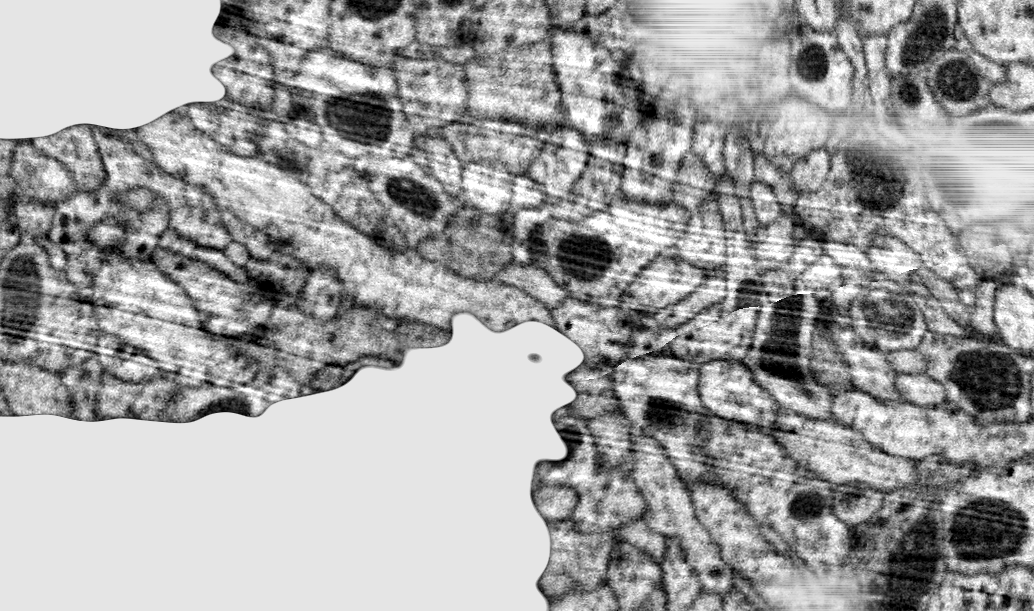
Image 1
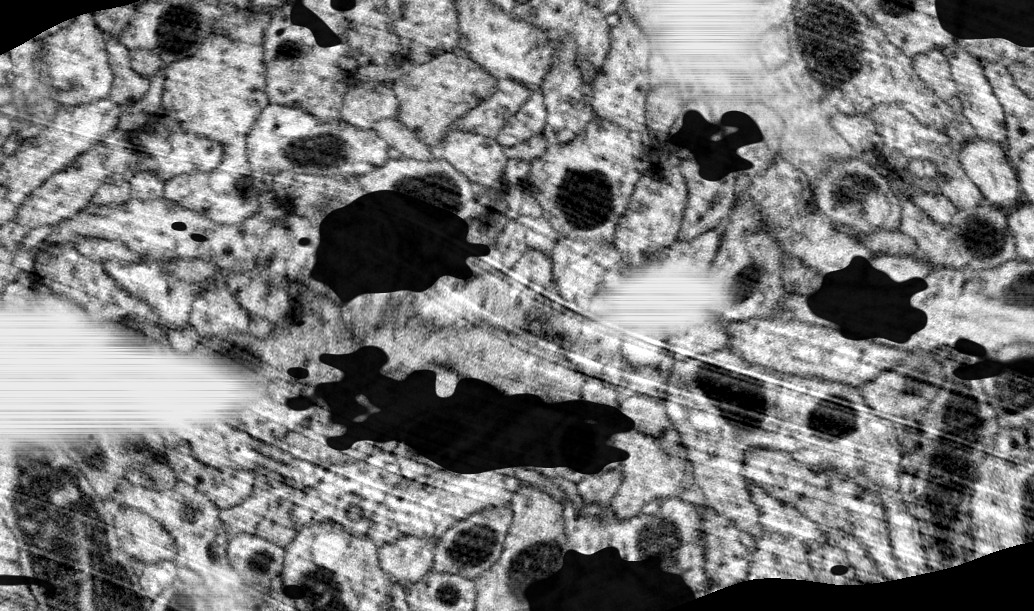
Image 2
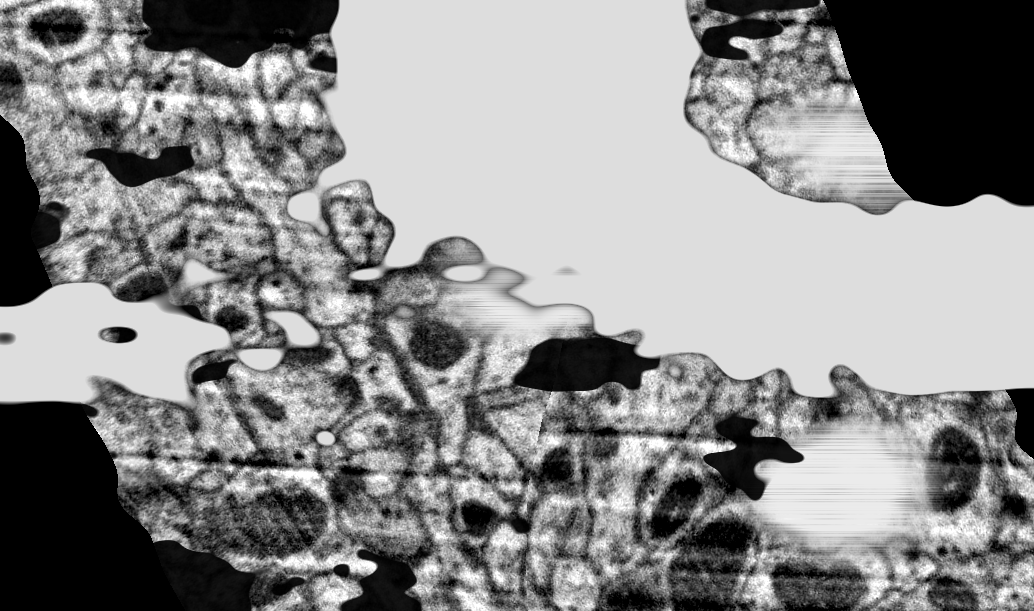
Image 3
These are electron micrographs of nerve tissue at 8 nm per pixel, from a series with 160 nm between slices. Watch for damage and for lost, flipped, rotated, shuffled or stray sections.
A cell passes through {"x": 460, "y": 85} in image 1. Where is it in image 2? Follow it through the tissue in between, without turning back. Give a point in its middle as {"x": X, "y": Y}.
{"x": 370, "y": 101}

